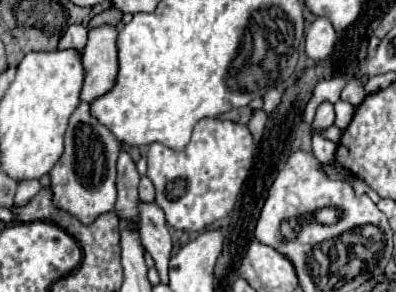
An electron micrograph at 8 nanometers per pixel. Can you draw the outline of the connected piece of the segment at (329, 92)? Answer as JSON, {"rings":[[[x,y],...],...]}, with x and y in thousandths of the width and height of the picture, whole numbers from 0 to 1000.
{"rings":[[[818,267],[818,274],[808,274],[808,281],[793,295],[788,336],[783,336],[778,363],[773,363],[773,384],[768,384],[773,418],[788,425],[788,404],[793,404],[798,370],[803,370],[813,349],[833,342],[833,336],[854,336],[869,295],[874,295],[874,274],[869,274],[869,267]]]}

